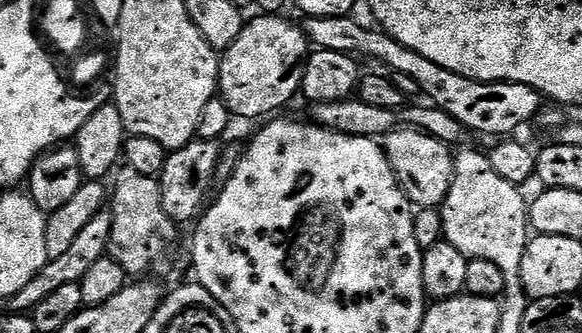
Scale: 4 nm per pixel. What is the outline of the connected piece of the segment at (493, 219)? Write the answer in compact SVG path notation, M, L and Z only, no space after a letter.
M465 148L456 153L453 162L453 181L447 198L439 206L445 231L444 243L455 246L470 260L482 260L499 266L505 283L504 303L517 304L526 299L521 281L523 254L531 239L531 225L527 200L521 197L522 189L499 178L484 151Z

